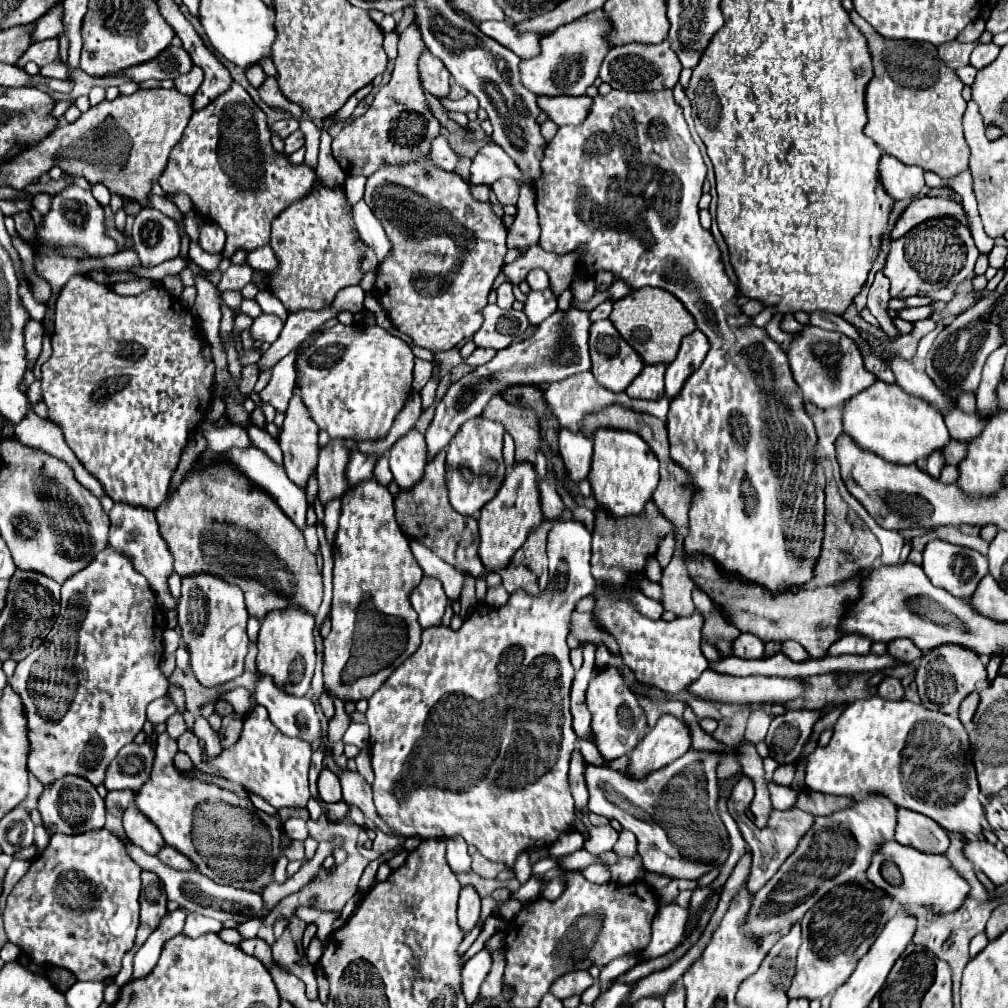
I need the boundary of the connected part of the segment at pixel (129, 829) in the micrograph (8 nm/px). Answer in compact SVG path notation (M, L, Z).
M129 805L123 813L123 829L131 843L141 847L145 853L157 855L157 851L165 845L161 833L155 829L155 825L137 809L137 805Z

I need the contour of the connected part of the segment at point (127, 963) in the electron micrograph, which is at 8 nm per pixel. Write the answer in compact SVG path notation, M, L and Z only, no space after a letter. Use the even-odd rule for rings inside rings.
M134 946L132 949L126 953L121 962L121 969L119 973L115 976L115 983L119 986L124 986L129 981L132 980L133 974L133 958L138 952L140 947Z

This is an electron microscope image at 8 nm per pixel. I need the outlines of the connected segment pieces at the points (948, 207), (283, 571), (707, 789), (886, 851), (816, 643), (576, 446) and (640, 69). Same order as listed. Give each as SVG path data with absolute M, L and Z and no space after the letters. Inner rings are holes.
M921 197L921 199L913 199L911 205L905 209L905 213L899 217L899 221L895 223L895 229L891 233L893 239L903 237L907 231L911 231L915 225L921 225L923 221L929 219L941 219L941 217L949 217L949 219L957 219L963 225L969 225L967 221L967 213L963 209L961 203L957 203L955 199L943 199L943 197Z
M217 461L217 465L209 465L209 469L197 469L197 473L189 473L185 481L171 493L157 509L155 517L161 529L161 537L169 545L173 553L173 569L181 577L197 575L197 573L213 573L223 581L235 583L245 593L247 613L249 617L263 619L269 611L299 607L315 615L323 597L323 577L317 569L315 555L311 555L305 547L303 533L281 513L281 507L265 493L261 487L251 485L247 477L241 477L229 461ZM241 491L251 491L255 495L255 505L241 503Z
M689 749L681 759L673 761L671 765L655 771L653 775L649 775L641 781L627 777L623 771L587 765L585 779L587 779L587 787L589 787L589 811L603 815L607 819L617 819L623 825L623 829L629 829L637 837L637 851L641 855L641 861L643 861L643 867L647 873L665 875L669 879L699 879L701 875L709 873L711 869L721 867L729 857L729 835L717 813L719 791L717 791L717 783L715 783L715 767L717 767L719 757L723 757L723 755ZM667 859L681 861L681 863L701 861L701 863L713 865L713 867L691 869L691 867L681 865L683 867L681 869L677 865L665 865Z
M891 841L891 843L885 843L875 855L873 855L873 861L871 861L871 867L867 869L867 877L873 885L877 885L879 889L885 889L899 905L919 905L919 907L927 907L933 915L937 913L953 913L957 911L965 897L969 895L969 885L967 881L955 871L955 867L951 865L951 861L945 857L945 855L925 855L917 849L911 849L911 847L905 847L905 845L899 845L897 841ZM883 861L893 861L901 875L903 875L903 885L899 887L893 887L889 885L883 877L881 877L881 865Z
M687 555L687 571L689 577L695 581L695 585L705 591L721 609L727 613L731 623L741 631L741 633L751 633L759 637L761 641L785 641L793 639L805 647L805 651L811 655L811 659L823 659L827 657L827 649L841 639L839 625L841 619L847 613L847 607L861 597L861 581L863 575L851 577L845 583L837 583L831 587L821 587L821 589L801 589L799 593L787 591L779 593L773 597L765 589L759 589L757 585L747 585L743 581L723 577L717 571L717 565L709 557L701 555Z
M563 429L559 433L559 453L571 481L579 483L581 479L587 477L589 467L591 467L591 455L593 455L591 437Z
M663 41L659 45L629 43L629 45L613 47L601 63L599 77L601 77L601 81L609 83L613 89L657 93L661 89L673 89L679 81L679 73L681 73L681 63L679 63L677 55L671 51L669 41Z

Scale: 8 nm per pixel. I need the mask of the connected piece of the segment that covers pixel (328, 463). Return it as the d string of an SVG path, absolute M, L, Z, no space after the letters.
M331 439L319 453L317 465L317 483L319 483L319 501L325 507L333 499L341 499L349 489L347 483L347 463L351 451L341 439Z

